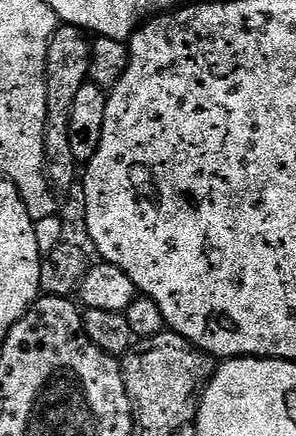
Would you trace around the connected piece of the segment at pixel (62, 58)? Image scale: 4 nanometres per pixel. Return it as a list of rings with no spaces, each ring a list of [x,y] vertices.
[[[58,26],[47,49],[45,66],[45,88],[47,89],[47,117],[45,118],[45,136],[43,137],[43,157],[45,158],[45,175],[49,183],[58,192],[64,193],[73,182],[78,182],[79,165],[71,153],[69,126],[71,125],[71,105],[79,89],[89,78],[91,61],[91,39],[80,27]]]

